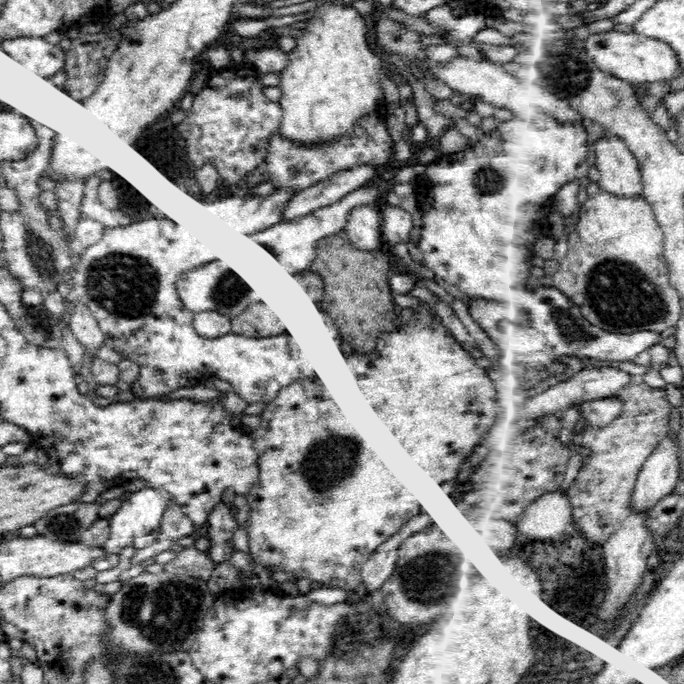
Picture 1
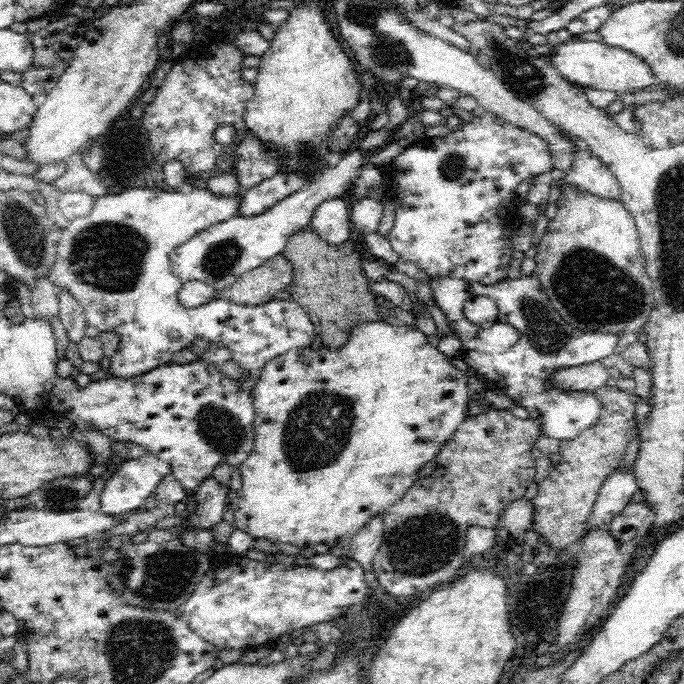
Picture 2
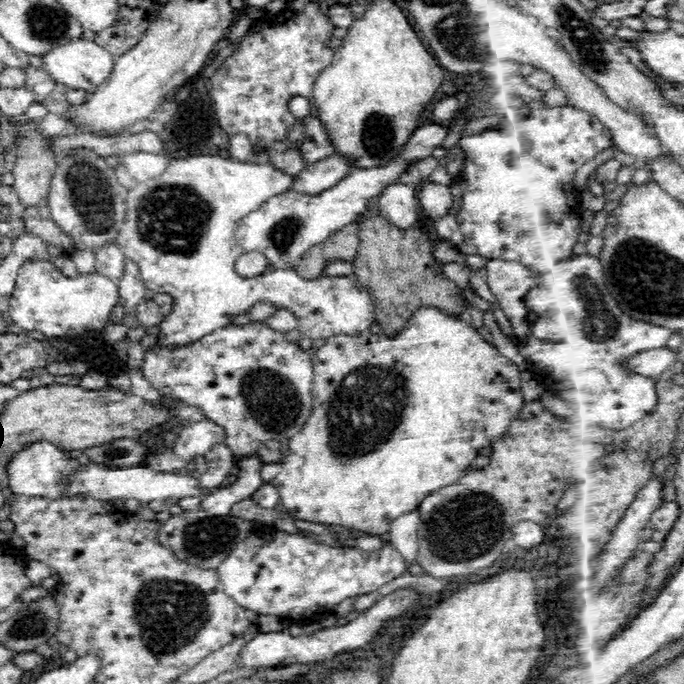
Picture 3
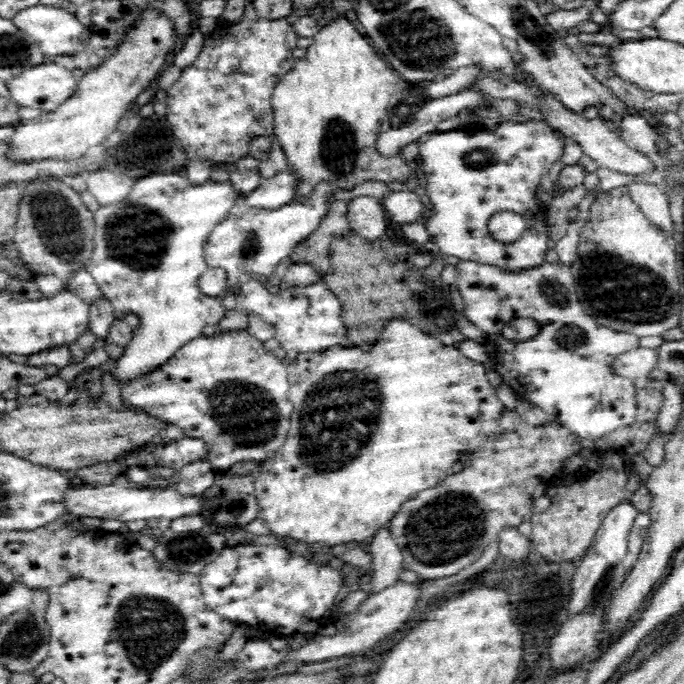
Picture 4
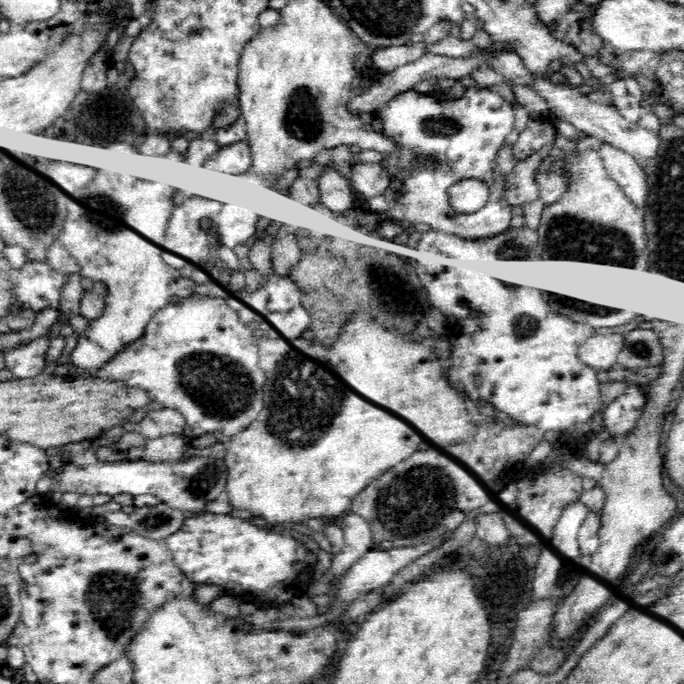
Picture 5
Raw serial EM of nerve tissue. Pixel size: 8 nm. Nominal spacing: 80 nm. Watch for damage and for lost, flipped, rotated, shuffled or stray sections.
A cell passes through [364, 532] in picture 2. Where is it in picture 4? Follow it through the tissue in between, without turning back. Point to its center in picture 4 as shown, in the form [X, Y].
[387, 559]

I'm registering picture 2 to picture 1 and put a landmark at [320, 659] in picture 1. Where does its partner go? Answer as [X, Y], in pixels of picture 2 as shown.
[313, 623]

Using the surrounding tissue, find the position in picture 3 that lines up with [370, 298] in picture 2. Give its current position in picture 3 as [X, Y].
[428, 279]

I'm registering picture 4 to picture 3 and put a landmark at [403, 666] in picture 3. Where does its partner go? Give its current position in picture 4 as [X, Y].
[387, 672]

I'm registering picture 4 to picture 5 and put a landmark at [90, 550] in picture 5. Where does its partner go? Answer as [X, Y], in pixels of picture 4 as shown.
[123, 576]

